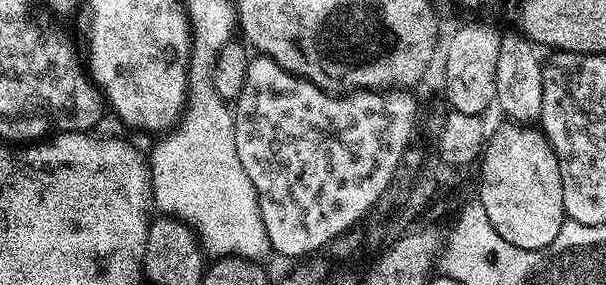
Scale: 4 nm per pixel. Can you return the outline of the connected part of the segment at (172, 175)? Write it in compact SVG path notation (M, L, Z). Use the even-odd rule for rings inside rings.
M201 51L199 67L187 67L187 102L181 122L163 138L167 137L156 145L155 154L149 157L154 206L163 208L164 216L186 223L195 232L199 246L208 256L241 255L266 260L266 255L272 254L271 242L261 221L259 198L253 189L253 181L249 181L241 160L237 158L235 116L228 100L220 98L217 89L211 87L211 82L207 79L207 63L203 63Z

